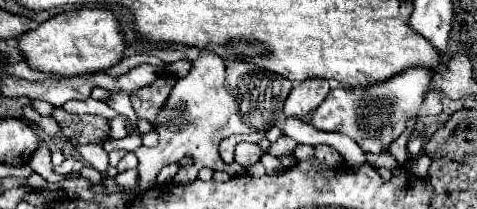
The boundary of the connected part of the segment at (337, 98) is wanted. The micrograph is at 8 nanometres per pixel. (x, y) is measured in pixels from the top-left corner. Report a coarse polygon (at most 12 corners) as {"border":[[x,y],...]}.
{"border":[[430,69],[368,89],[334,87],[312,113],[320,131],[384,153],[414,119]]}

